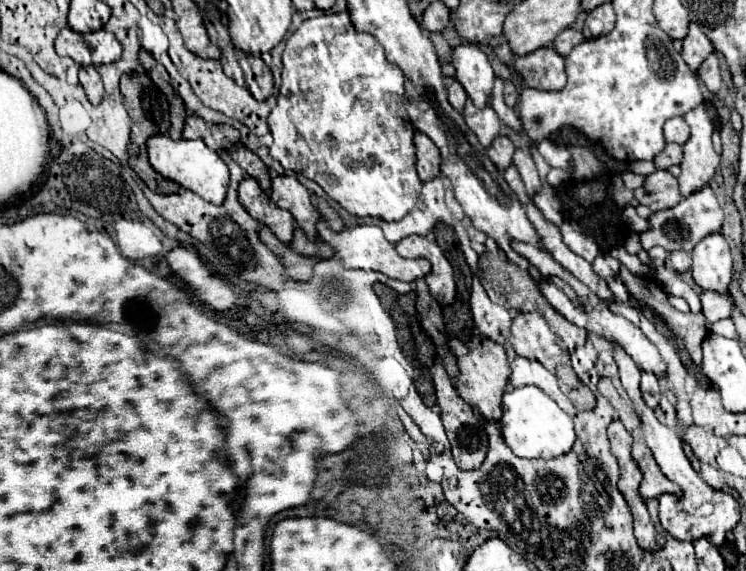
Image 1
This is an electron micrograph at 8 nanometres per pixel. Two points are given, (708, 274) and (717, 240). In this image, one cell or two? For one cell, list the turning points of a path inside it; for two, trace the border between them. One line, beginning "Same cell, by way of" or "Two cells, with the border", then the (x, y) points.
Same cell, by way of (712, 257)

